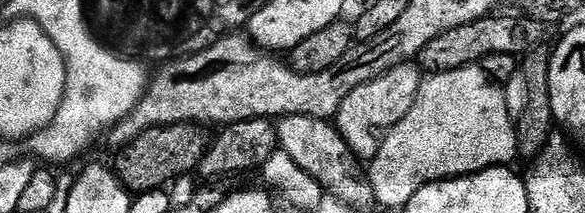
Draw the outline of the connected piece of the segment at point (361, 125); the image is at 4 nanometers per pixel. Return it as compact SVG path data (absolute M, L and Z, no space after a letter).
M412 61L398 64L380 75L376 81L365 81L360 88L354 89L344 98L338 114L338 130L347 141L353 156L360 158L361 155L365 161L375 159L382 142L382 133L391 131L404 120L406 113L410 113L426 78L425 72L420 72L416 65Z

